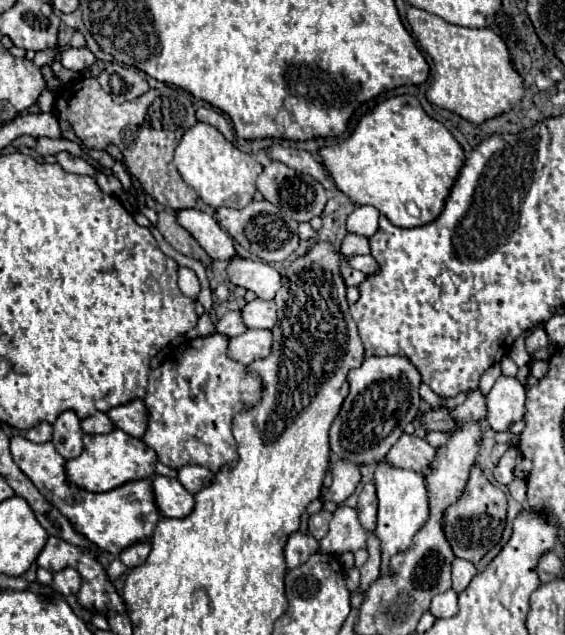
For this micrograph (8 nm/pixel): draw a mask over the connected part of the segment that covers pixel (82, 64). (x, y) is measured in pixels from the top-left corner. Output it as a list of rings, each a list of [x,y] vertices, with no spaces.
[[[84,46],[84,48],[66,48],[64,56],[62,56],[62,64],[68,70],[74,72],[82,72],[86,68],[90,68],[96,62],[94,54]]]

